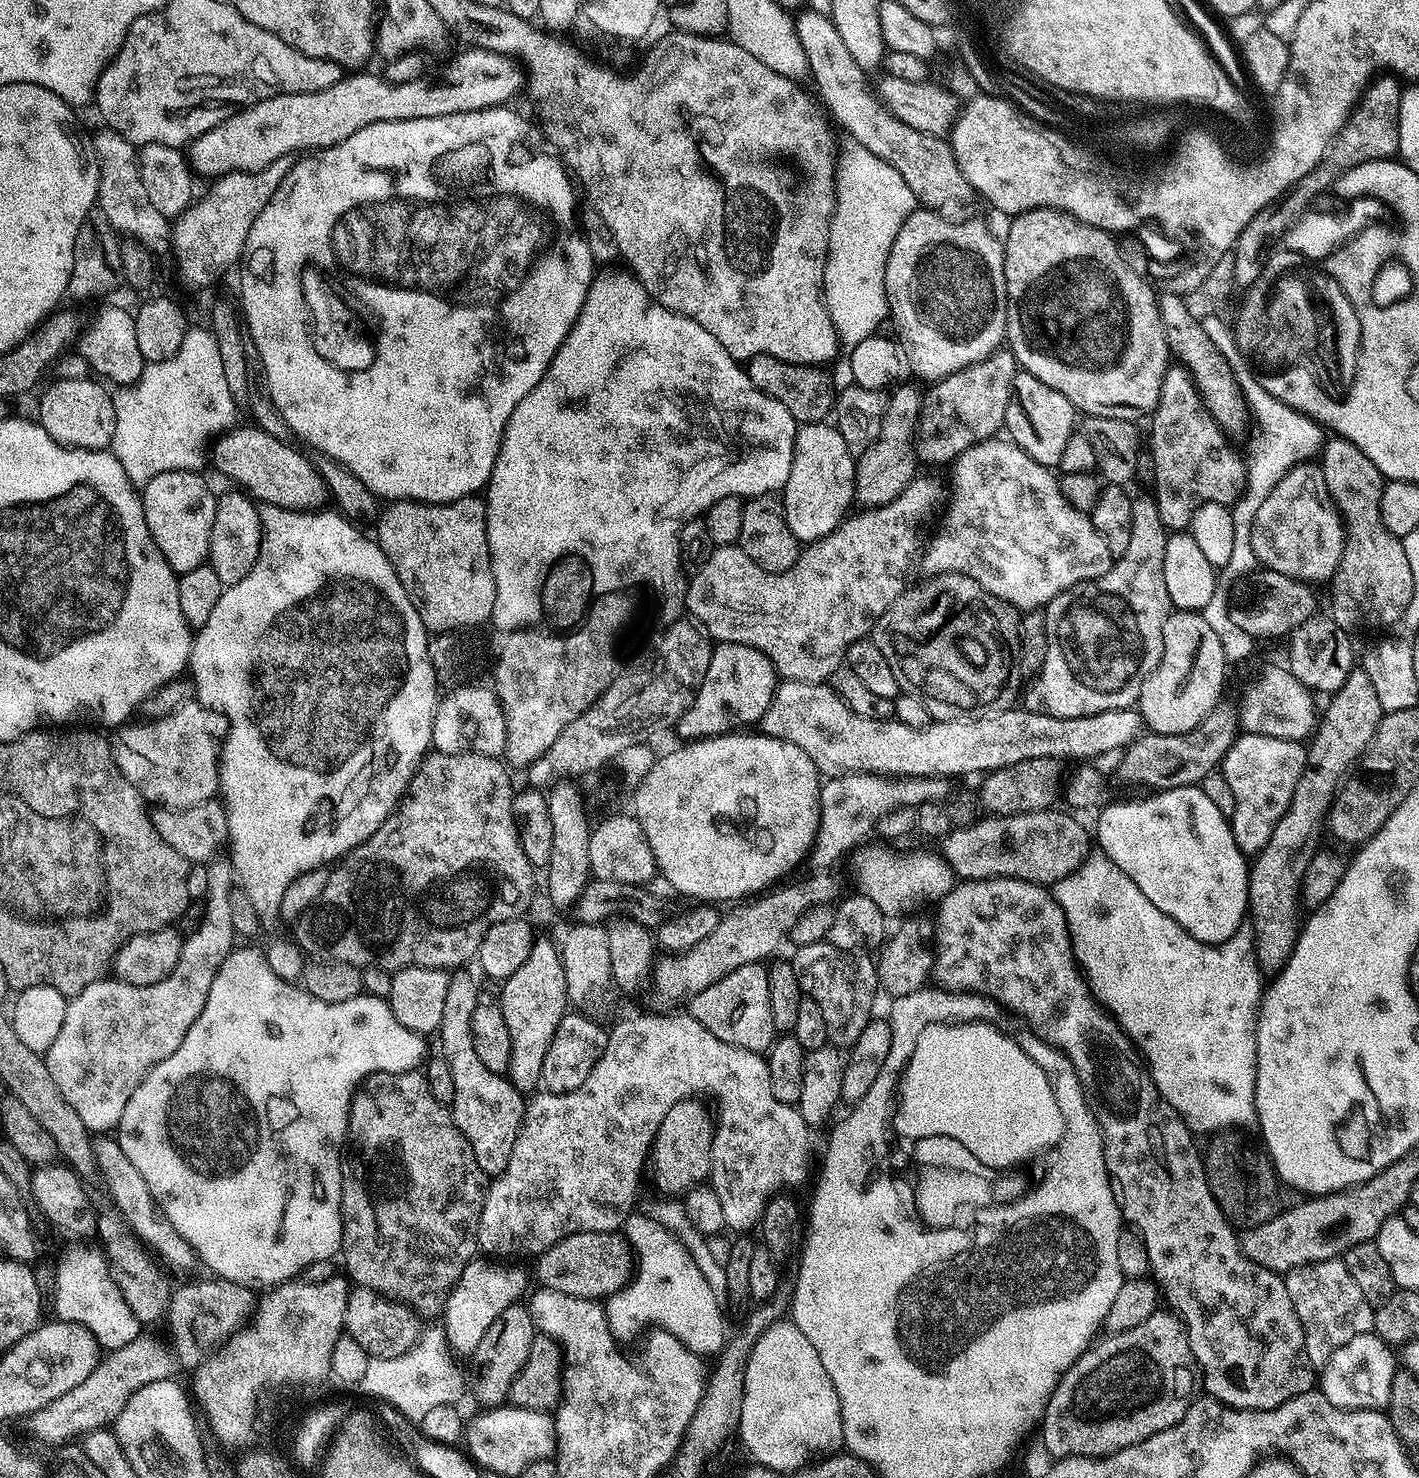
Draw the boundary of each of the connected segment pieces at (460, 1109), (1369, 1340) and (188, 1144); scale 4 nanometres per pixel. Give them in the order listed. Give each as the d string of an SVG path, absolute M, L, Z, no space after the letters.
M461 966L449 975L446 1003L438 1029L438 1052L450 1066L450 1075L454 1078L454 1102L450 1106L452 1120L458 1130L462 1130L466 1142L470 1142L474 1158L478 1158L478 1166L482 1166L485 1176L495 1178L502 1175L510 1162L514 1142L524 1121L526 1100L507 1075L488 1069L482 1058L478 1058L476 1039L472 1036L472 1019L474 1010L482 1003L481 977L470 969Z
M1375 1331L1358 1334L1346 1346L1326 1359L1318 1372L1318 1391L1336 1408L1387 1409L1390 1402L1390 1386L1398 1370L1398 1356L1393 1345L1384 1341Z
M237 947L222 962L214 978L214 986L210 986L206 1006L202 1006L202 1014L198 1014L194 1026L186 1030L182 1046L178 1046L170 1058L158 1062L158 1066L146 1074L138 1090L130 1094L130 1102L126 1102L126 1110L122 1110L118 1125L120 1145L138 1174L142 1174L146 1186L150 1186L150 1194L160 1213L182 1238L186 1238L186 1242L190 1242L199 1263L204 1263L212 1271L209 1273L213 1277L253 1290L271 1289L299 1277L314 1262L332 1260L335 1252L337 1255L341 1251L344 1219L340 1213L340 1165L348 1134L348 1111L352 1096L365 1078L373 1076L375 1072L417 1071L426 1060L424 1040L421 1033L402 1026L402 1022L394 1018L387 999L361 994L346 1002L322 1002L322 998L314 998L314 994L307 992L299 983L278 978L278 974L270 970L263 951L260 953L256 948Z

